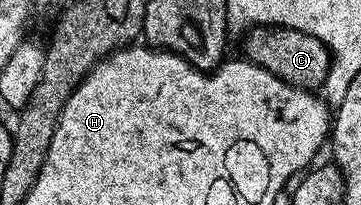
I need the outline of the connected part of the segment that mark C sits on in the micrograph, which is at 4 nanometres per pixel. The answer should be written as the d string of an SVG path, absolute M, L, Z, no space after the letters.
M254 26L244 38L244 57L256 66L262 66L267 72L279 76L279 80L298 86L301 90L317 92L324 87L331 55L323 40L286 26Z

